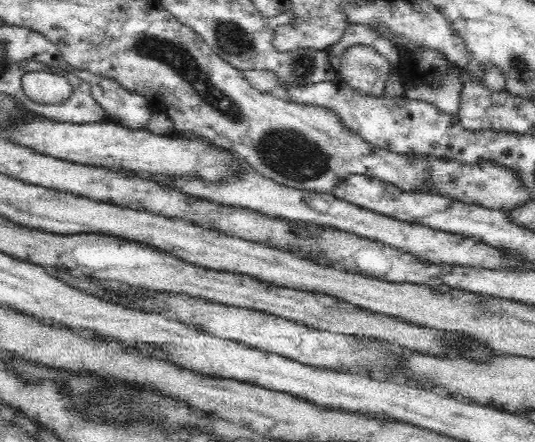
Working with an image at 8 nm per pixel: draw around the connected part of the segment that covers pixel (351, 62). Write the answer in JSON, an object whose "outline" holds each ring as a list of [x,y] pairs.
{"outline":[[[354,45],[341,54],[338,80],[362,94],[380,97],[390,78],[391,64],[377,50],[366,45]]]}

